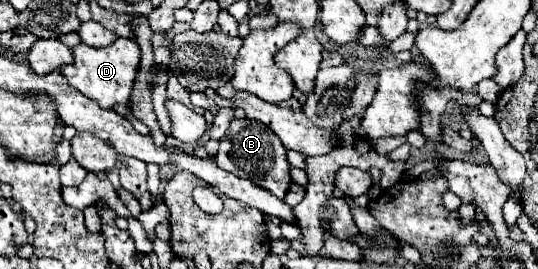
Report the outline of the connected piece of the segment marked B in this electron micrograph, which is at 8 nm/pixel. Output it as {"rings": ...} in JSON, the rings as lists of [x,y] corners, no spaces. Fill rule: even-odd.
{"rings":[[[234,119],[230,123],[226,135],[220,139],[216,163],[224,171],[250,179],[252,183],[258,183],[258,187],[266,187],[266,191],[278,195],[278,199],[284,199],[290,187],[290,163],[286,159],[286,147],[282,147],[282,141],[278,135],[274,135],[274,131],[270,131],[270,127],[264,123],[254,123],[252,119]]]}

